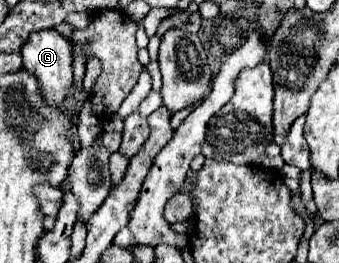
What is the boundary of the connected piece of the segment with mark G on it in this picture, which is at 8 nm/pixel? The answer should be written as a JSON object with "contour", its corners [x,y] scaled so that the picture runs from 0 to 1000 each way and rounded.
{"contour":[[[130,110],[88,133],[88,148],[71,163],[59,202],[65,202],[65,255],[83,278],[94,278],[112,308],[112,354],[124,384],[159,414],[183,407],[212,331],[212,224],[218,217],[212,217],[206,156],[183,141],[177,125],[165,125],[159,110]]]}

